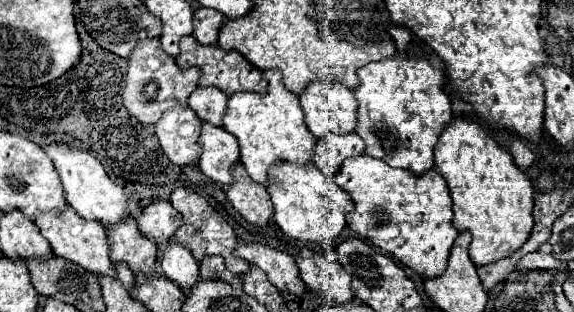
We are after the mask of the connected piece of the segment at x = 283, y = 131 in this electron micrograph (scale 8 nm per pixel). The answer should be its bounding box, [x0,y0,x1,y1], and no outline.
[223,69,317,185]

